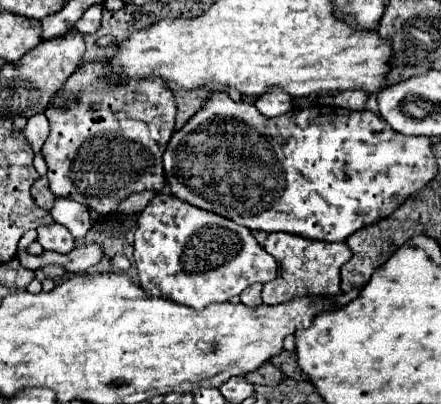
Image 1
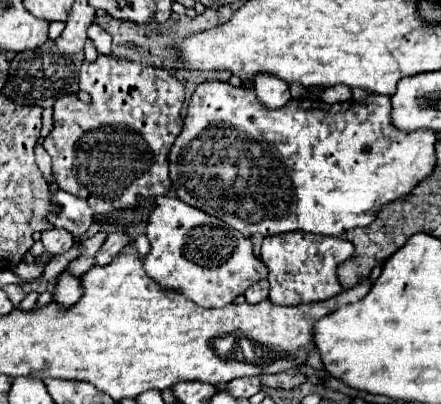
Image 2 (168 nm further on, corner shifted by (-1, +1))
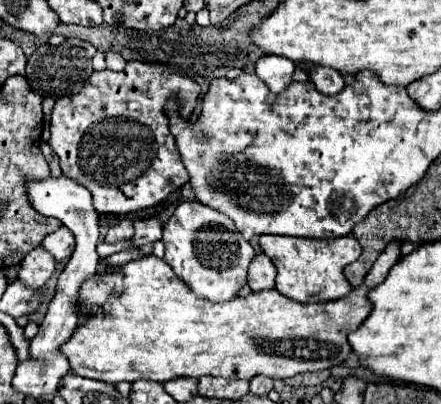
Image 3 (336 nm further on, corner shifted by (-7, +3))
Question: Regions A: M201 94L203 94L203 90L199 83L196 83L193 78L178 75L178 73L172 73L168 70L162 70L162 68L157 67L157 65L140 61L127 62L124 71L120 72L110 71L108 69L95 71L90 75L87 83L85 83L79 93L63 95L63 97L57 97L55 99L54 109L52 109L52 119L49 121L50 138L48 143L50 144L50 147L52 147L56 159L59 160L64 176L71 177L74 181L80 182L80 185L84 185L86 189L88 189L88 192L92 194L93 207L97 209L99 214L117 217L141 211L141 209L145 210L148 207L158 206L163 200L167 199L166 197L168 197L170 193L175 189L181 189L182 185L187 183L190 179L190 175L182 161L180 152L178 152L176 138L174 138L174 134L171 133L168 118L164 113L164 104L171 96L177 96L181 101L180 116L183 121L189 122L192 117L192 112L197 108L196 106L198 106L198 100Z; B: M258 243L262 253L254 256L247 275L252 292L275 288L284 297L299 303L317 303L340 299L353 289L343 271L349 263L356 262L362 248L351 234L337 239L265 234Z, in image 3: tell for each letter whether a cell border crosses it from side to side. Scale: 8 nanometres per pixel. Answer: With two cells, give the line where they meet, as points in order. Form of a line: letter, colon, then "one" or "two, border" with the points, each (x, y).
A: one
B: two, border (262, 252), (270, 259), (276, 269), (275, 287)

